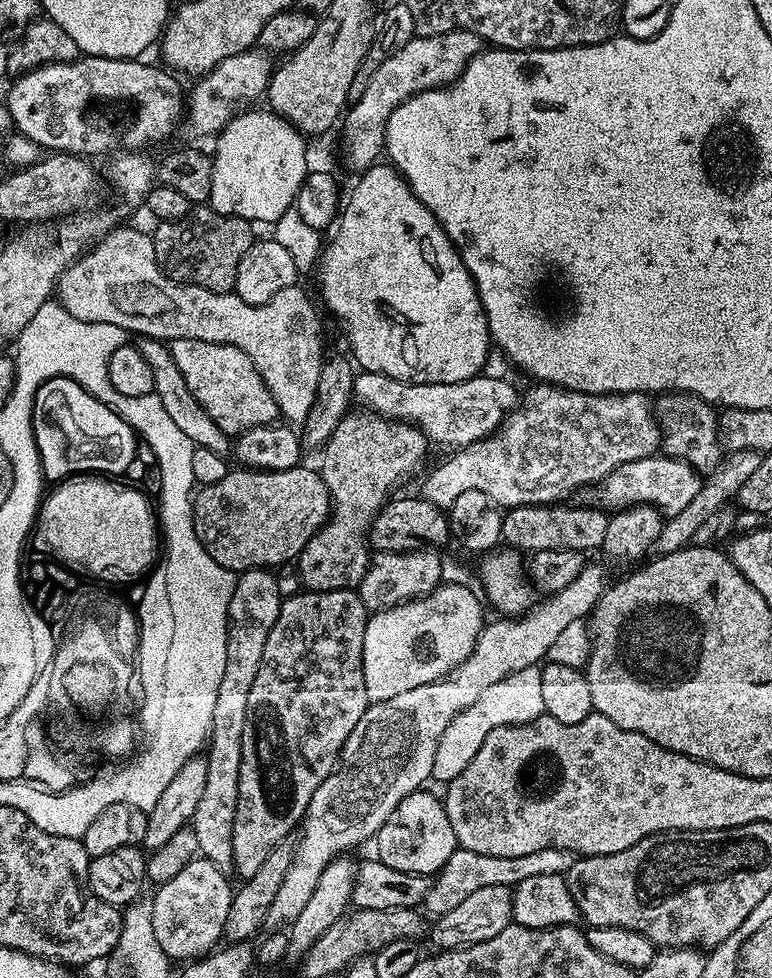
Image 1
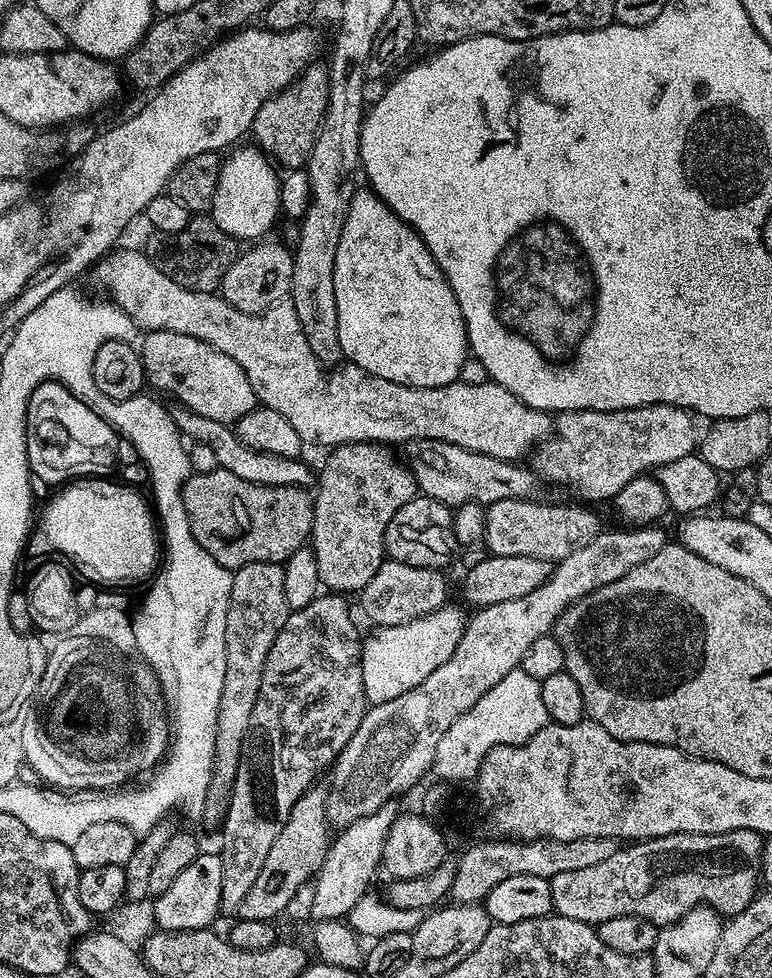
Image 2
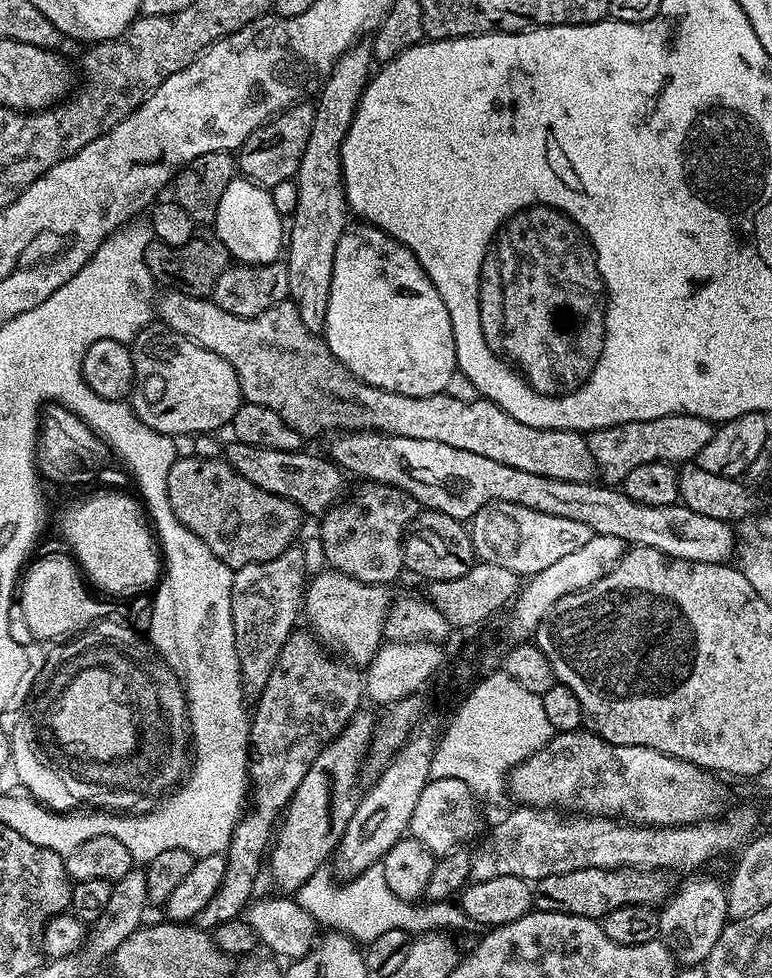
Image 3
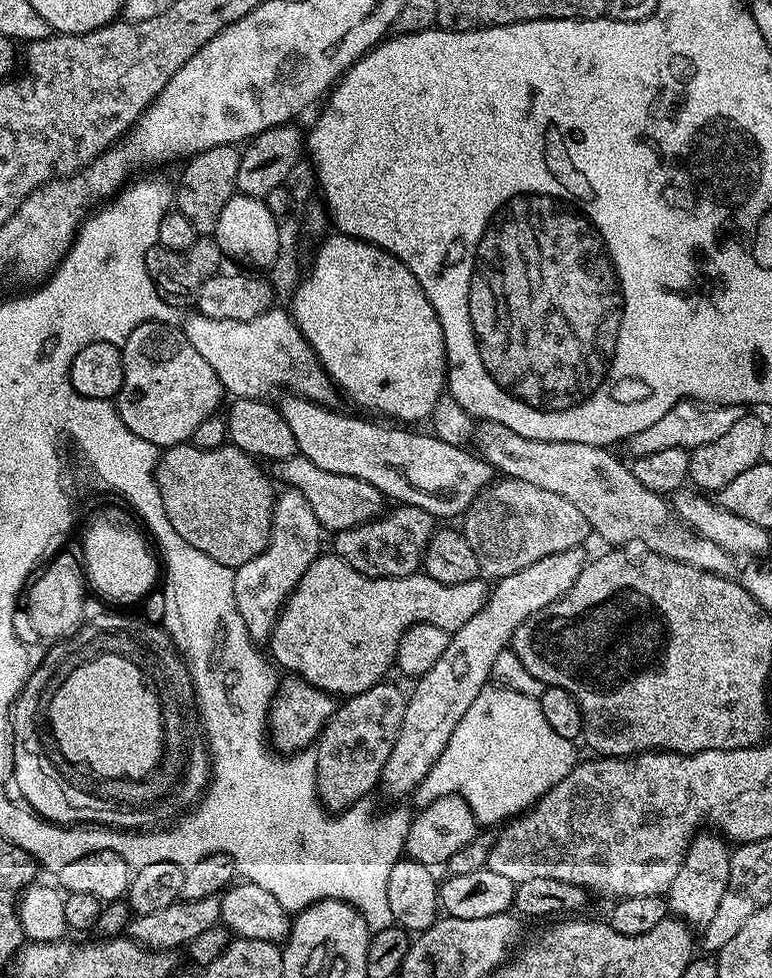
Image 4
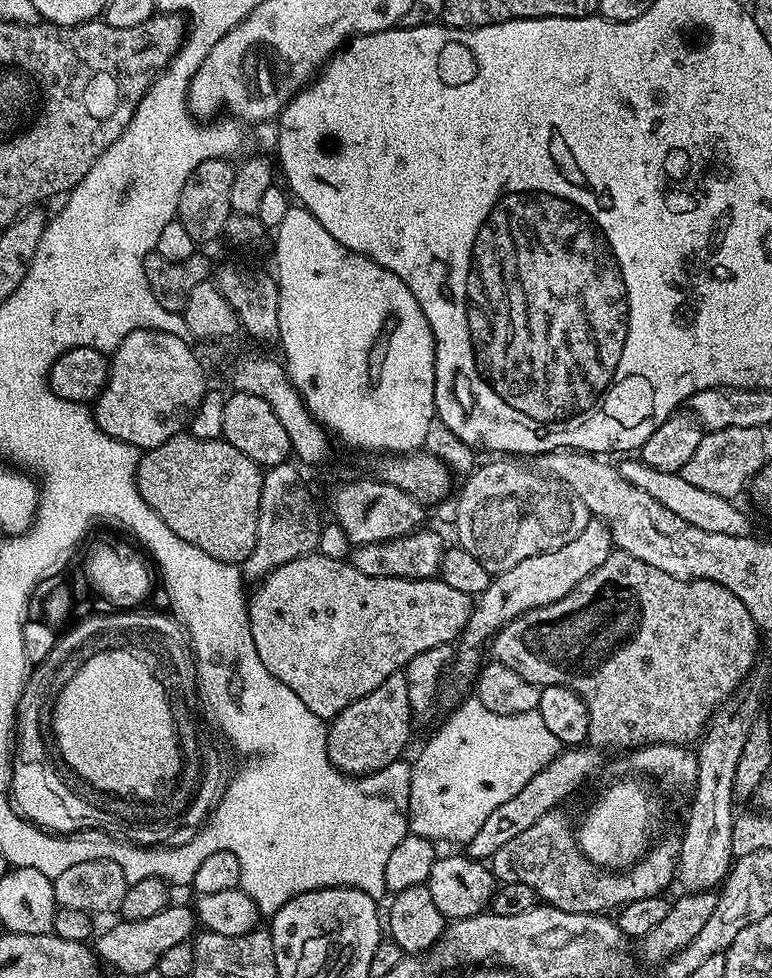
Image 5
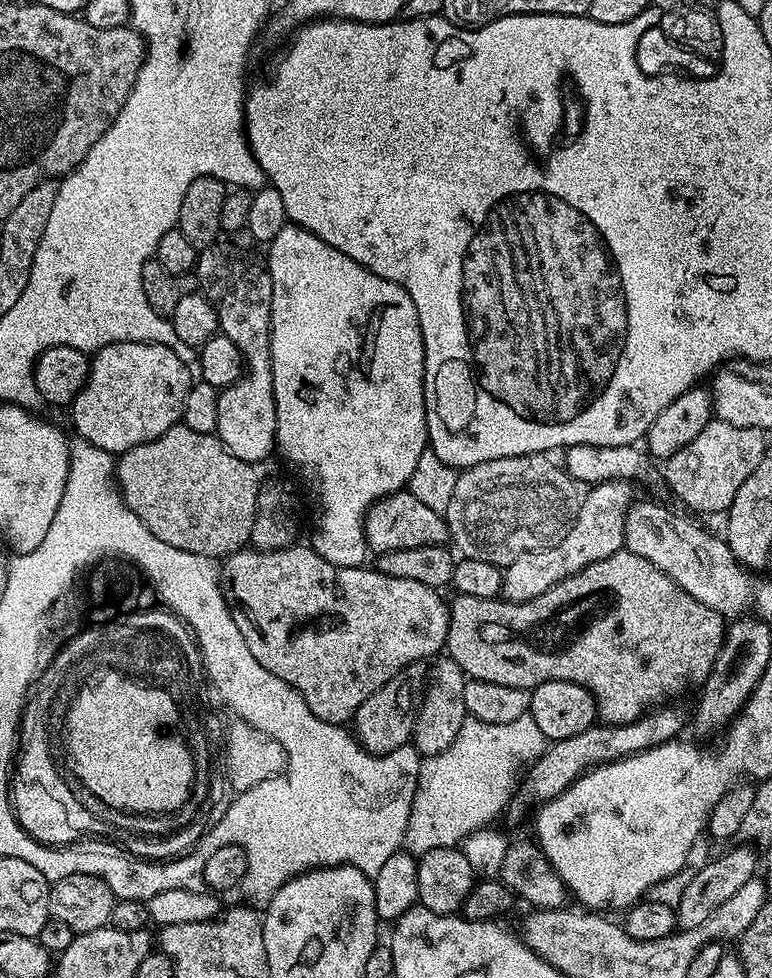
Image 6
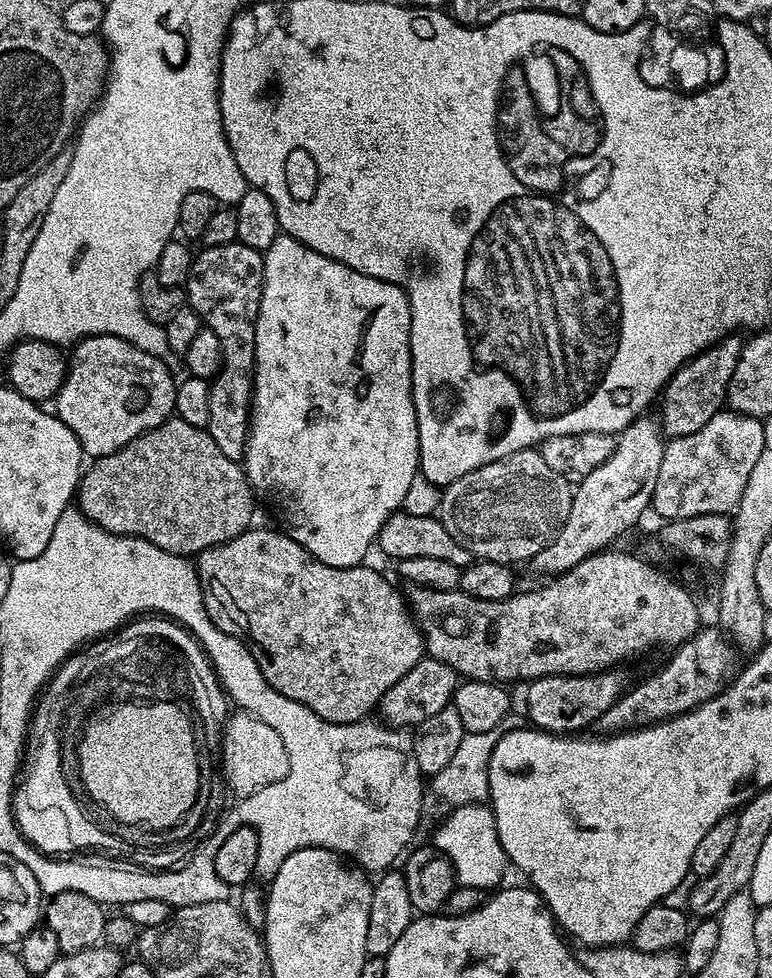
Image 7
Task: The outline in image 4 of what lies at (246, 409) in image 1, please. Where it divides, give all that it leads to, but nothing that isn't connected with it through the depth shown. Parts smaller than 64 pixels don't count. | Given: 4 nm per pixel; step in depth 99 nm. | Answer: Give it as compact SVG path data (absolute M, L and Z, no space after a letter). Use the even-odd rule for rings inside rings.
M146 320L132 330L130 338L122 345L122 386L114 398L116 413L122 418L126 430L134 430L138 438L146 438L157 450L173 448L175 444L191 441L194 430L206 422L206 418L221 411L220 399L226 393L214 374L214 366L206 363L206 358L190 346L179 327L171 328L168 322Z

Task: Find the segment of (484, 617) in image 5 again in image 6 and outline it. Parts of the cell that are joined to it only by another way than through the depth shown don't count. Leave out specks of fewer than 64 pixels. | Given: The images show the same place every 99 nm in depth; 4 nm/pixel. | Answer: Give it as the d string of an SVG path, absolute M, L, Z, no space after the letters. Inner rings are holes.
M605 480L603 484L589 487L581 499L572 529L559 542L537 552L522 554L522 558L514 558L514 562L503 569L504 581L500 587L503 599L509 602L526 602L530 598L538 598L538 594L546 594L550 586L621 551L624 548L628 510L634 503L632 488L633 485L627 480Z

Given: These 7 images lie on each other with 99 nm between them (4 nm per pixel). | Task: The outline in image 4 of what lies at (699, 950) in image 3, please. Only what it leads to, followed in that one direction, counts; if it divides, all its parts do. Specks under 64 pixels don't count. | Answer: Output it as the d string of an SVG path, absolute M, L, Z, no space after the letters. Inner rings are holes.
M712 830L701 831L690 842L682 866L678 866L678 875L666 893L668 911L673 917L683 920L689 926L703 926L710 922L710 918L714 918L730 878L732 852L728 847L729 841Z

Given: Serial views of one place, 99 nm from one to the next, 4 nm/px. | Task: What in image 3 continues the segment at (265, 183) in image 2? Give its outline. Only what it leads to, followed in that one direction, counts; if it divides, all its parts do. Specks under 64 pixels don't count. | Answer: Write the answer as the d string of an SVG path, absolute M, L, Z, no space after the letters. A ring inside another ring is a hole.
M241 176L233 177L230 185L226 186L225 193L218 202L212 230L226 246L229 255L243 264L277 263L286 238L286 226L283 217L274 207L271 191Z

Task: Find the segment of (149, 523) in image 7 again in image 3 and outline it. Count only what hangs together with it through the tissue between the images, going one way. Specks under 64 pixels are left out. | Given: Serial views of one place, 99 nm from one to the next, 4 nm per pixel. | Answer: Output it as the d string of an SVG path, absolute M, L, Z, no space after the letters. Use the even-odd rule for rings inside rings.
M191 454L181 455L170 466L166 490L174 518L178 518L178 522L182 522L182 526L186 526L195 536L202 538L213 554L233 570L278 558L278 554L293 547L295 540L292 539L300 532L302 513L298 505L286 498L278 498L278 494L270 494L270 490L254 486L254 482L246 482L246 478L242 478L242 474L238 474L238 470L234 470L223 458L207 460Z

